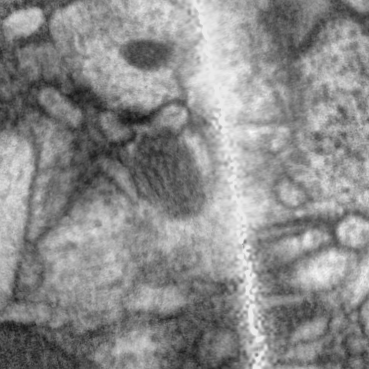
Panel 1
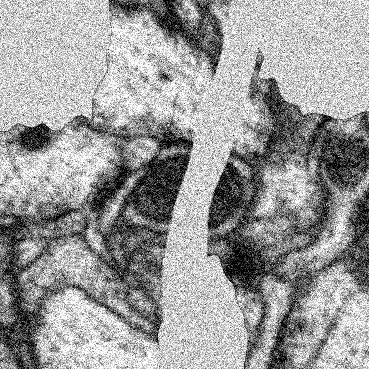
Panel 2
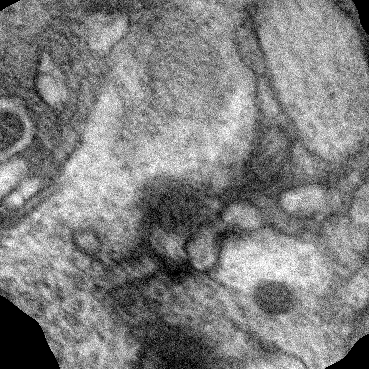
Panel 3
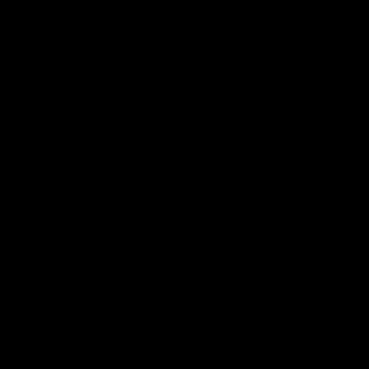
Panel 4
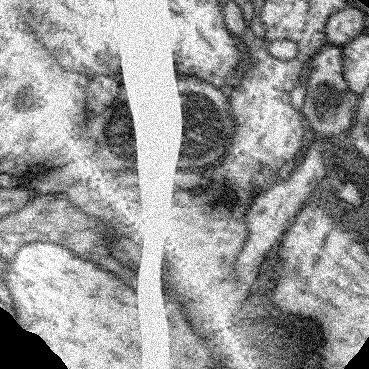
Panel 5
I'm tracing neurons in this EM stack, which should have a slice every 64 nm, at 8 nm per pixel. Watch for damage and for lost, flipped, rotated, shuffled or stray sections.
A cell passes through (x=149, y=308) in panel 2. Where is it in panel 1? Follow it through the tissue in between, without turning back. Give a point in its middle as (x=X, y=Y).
(x=60, y=193)

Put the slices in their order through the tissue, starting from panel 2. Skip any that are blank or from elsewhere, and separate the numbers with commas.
2, 5, 1, 3

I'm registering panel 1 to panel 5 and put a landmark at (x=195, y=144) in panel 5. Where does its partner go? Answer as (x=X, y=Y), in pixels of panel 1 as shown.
(x=161, y=184)

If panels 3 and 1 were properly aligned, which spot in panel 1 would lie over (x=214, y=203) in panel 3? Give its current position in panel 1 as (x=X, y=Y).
(x=132, y=150)

